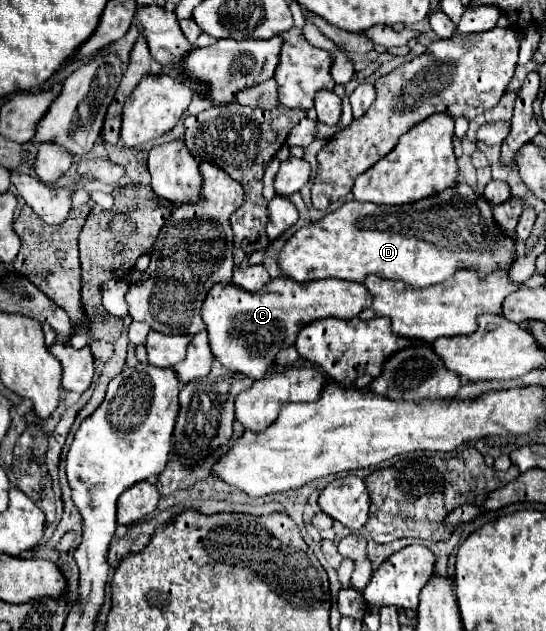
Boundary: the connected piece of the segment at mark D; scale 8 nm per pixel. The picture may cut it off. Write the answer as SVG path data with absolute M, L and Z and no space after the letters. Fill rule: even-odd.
M458 184L440 194L404 206L378 206L356 200L346 202L338 210L326 214L322 220L310 222L308 226L292 234L278 252L276 262L282 274L298 284L322 278L364 282L366 276L376 274L380 278L404 280L410 286L422 288L444 282L456 272L456 268L476 268L480 276L492 272L496 266L508 268L516 260L516 256L518 244L512 238L500 234L500 228L492 218L492 206L484 202L484 198L470 186Z

